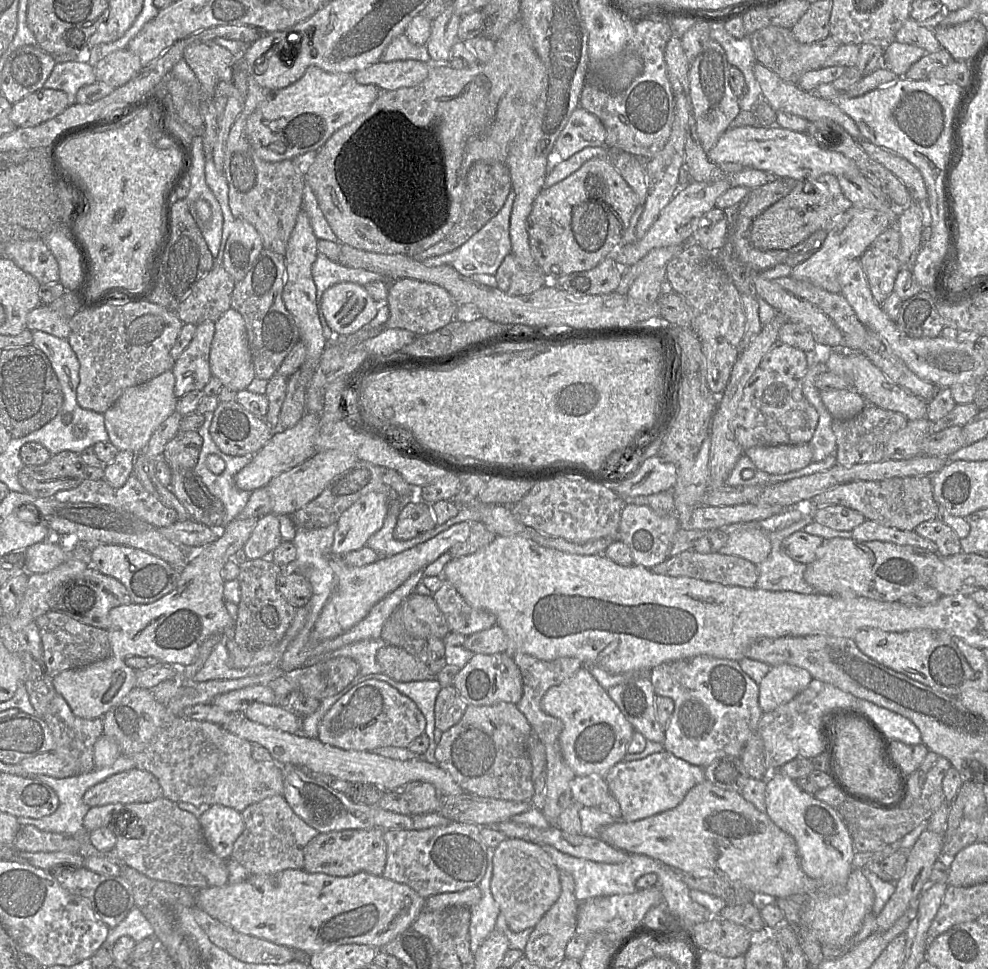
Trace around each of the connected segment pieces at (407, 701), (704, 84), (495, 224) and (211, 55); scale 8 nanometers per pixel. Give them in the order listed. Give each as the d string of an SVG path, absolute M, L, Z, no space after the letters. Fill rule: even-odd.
M370 679L353 687L326 712L319 722L317 739L343 750L374 751L377 748L389 746L407 748L425 732L425 728L426 719L412 699L384 681Z
M711 38L703 45L696 59L690 63L689 88L696 131L706 153L715 146L719 137L730 128L730 124L741 111L738 97L729 83L729 67L724 49Z
M510 191L503 207L489 222L457 249L443 255L422 261L426 266L450 265L464 276L475 274L495 275L504 258L511 253L510 217L515 200L515 192Z
M213 40L193 43L184 51L184 60L197 76L203 96L214 96L216 85L221 80L231 80L236 57L225 47L218 45Z

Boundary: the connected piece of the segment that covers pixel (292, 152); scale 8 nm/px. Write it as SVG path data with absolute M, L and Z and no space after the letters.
M309 66L304 75L293 84L272 92L250 115L246 132L255 154L267 162L292 160L309 151L318 151L339 128L369 110L382 90L373 84L359 84L353 73L330 73L317 66Z

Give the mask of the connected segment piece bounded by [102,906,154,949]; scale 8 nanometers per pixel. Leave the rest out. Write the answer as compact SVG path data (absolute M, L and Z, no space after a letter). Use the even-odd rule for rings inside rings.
M133 907L128 915L114 928L111 928L104 943L105 948L110 949L122 936L131 937L136 943L145 938L152 937L154 929L142 912Z

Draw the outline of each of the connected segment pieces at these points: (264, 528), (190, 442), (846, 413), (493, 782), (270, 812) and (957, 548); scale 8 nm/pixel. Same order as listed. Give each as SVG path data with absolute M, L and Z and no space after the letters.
M270 512L258 519L242 548L244 558L253 560L271 557L272 552L282 541L279 516Z
M179 431L165 445L162 457L171 471L193 470L199 458L203 439L197 431Z
M854 389L820 391L820 397L834 420L851 419L867 405Z
M513 703L468 705L461 720L443 732L435 757L438 766L447 771L464 791L481 797L531 802L534 794L528 753L531 734L532 726Z
M282 795L271 796L247 806L241 816L244 830L233 845L231 857L253 875L275 875L287 869L304 867L304 852L319 833L305 823Z
M940 519L921 523L914 532L934 542L937 546L937 554L941 558L961 553L960 538Z

